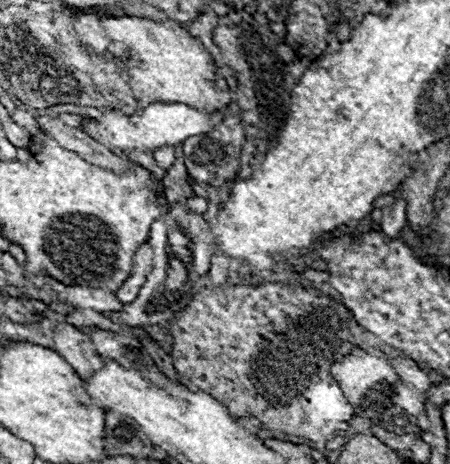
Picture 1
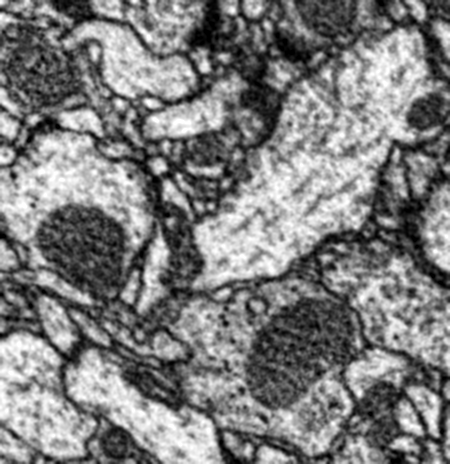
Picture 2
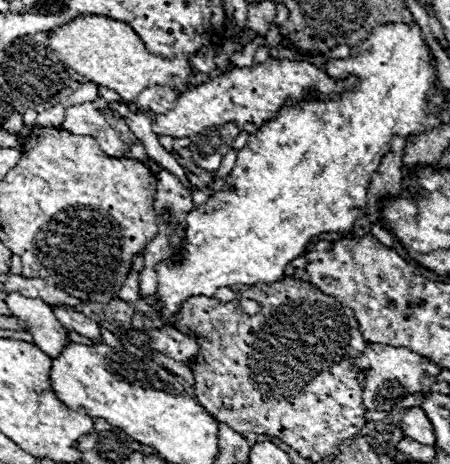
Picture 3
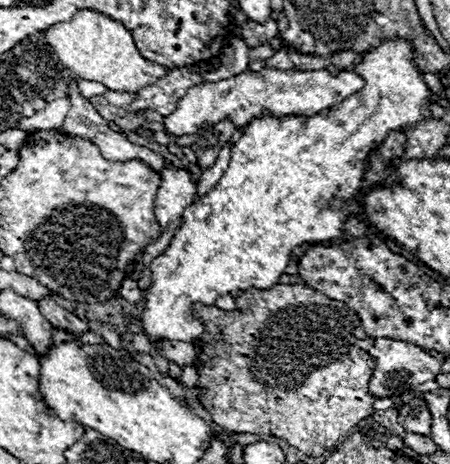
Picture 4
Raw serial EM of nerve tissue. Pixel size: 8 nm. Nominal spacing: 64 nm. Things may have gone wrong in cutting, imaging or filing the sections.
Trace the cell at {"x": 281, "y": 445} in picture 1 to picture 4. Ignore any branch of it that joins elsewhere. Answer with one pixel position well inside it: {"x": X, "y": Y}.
{"x": 263, "y": 458}

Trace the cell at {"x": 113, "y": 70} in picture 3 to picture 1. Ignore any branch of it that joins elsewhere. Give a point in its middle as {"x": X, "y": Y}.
{"x": 175, "y": 68}

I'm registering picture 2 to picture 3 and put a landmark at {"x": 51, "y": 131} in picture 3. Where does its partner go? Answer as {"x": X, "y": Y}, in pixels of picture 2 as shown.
{"x": 51, "y": 132}

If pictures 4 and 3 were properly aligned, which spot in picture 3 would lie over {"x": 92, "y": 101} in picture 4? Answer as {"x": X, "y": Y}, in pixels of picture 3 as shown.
{"x": 92, "y": 102}

